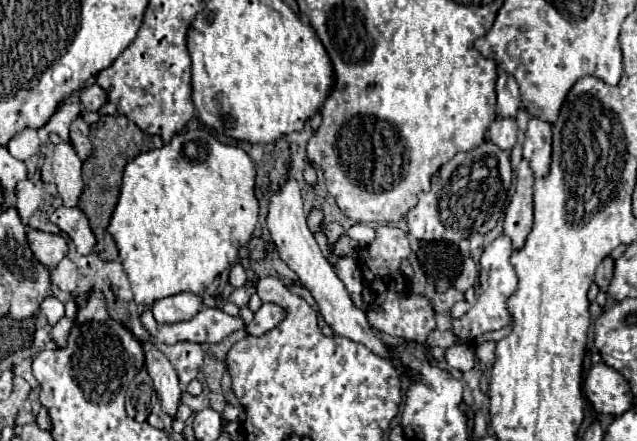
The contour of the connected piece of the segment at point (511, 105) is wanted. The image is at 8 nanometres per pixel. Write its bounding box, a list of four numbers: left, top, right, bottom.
[496,71,520,117]

